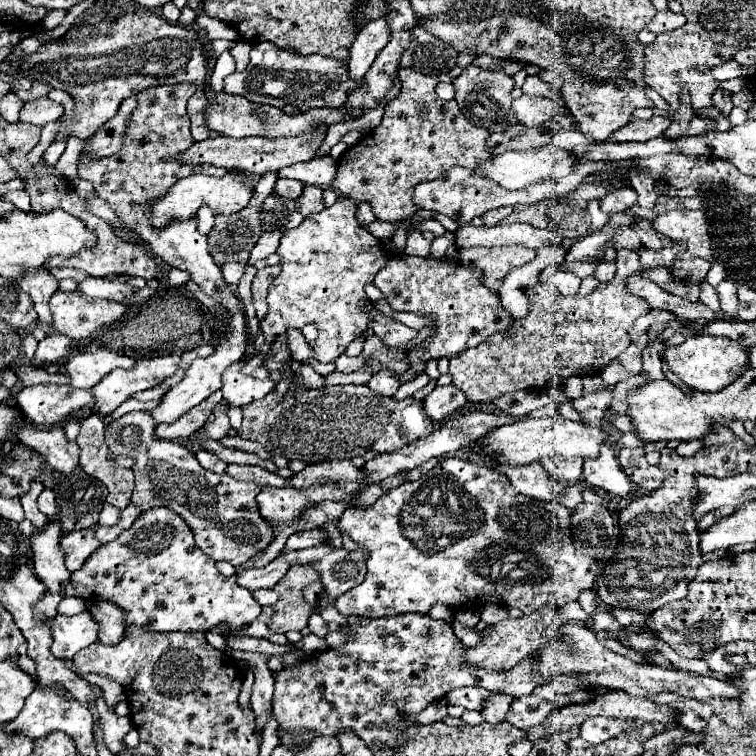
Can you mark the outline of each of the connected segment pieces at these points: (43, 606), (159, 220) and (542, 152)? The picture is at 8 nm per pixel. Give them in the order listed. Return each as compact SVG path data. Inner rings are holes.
M50 523L44 531L34 531L32 553L36 577L48 587L48 593L38 601L38 617L56 617L62 591L68 585L70 571L64 565L64 553L60 549L62 531L58 523Z
M230 171L224 177L208 177L208 175L190 175L178 181L178 185L174 185L170 189L170 193L166 197L162 197L162 201L154 203L152 209L152 225L154 227L162 227L166 225L166 221L170 219L190 219L196 215L200 205L208 205L214 209L214 213L238 213L242 211L248 201L254 195L254 187L260 181L260 175L250 173L250 171Z
M546 145L540 149L528 149L528 151L508 151L502 155L496 155L492 161L482 163L476 173L480 173L482 177L494 179L498 185L502 185L504 189L524 189L530 187L534 183L540 181L550 181L550 179L560 179L566 177L568 173L572 173L572 167L576 163L574 153L560 149L556 145Z

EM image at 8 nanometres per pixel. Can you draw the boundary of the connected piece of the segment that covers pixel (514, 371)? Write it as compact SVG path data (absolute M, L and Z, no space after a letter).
M617 249L616 255L616 275L608 283L600 283L590 295L586 297L564 297L556 287L546 289L544 285L534 287L534 295L530 297L530 313L528 317L516 321L516 331L506 337L504 333L496 333L494 337L486 339L482 345L472 347L462 351L460 355L450 359L450 375L452 383L468 397L472 403L490 403L492 399L504 397L508 393L520 391L520 389L530 389L530 387L552 387L552 381L564 381L570 375L596 375L608 361L616 359L628 345L628 329L634 325L634 321L640 315L646 315L650 311L650 305L642 299L636 297L628 291L626 279L632 275L642 275L642 267L635 251L628 249Z

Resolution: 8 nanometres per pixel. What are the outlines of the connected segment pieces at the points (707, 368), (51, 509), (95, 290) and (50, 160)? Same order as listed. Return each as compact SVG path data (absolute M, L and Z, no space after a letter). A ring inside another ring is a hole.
M692 335L682 345L666 349L664 357L670 369L684 381L684 385L698 391L718 391L736 381L742 369L750 363L750 349L738 345L736 341L730 341L728 337Z
M44 489L42 495L38 497L38 509L48 515L50 519L56 515L56 497L54 497L54 491L52 489Z
M88 277L78 283L78 291L90 297L98 299L110 299L110 301L126 301L126 297L134 295L136 289L128 287L126 283L120 281L108 281L108 279L98 279L98 277Z
M65 140L53 142L44 152L42 158L48 163L48 165L54 166L59 161L66 148L66 143Z

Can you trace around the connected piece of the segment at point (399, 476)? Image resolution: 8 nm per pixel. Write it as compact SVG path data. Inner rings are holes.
M402 471L393 476L386 478L382 481L382 485L384 485L385 493L388 492L390 489L397 487L408 480L409 471Z

